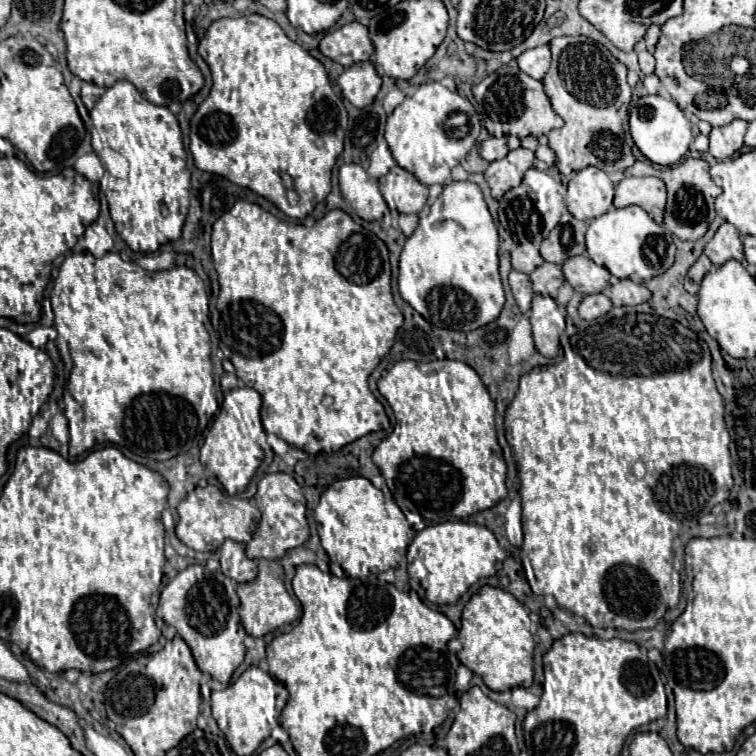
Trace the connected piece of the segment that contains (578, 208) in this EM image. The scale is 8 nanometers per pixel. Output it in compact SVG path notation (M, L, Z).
M587 166L569 180L565 202L577 220L599 218L613 206L613 182L603 170Z

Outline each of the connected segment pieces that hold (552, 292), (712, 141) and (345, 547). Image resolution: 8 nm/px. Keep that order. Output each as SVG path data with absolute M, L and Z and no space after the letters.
M543 262L539 268L535 268L535 272L531 272L531 282L533 282L533 290L539 294L549 294L549 296L557 296L559 286L565 282L561 266L559 264L551 264L551 262Z
M733 120L727 126L713 128L709 134L709 154L713 154L717 160L731 158L735 152L743 148L747 126L749 122L745 120Z
M361 476L333 482L321 494L313 516L319 522L321 546L330 562L339 564L351 578L366 579L371 574L395 568L413 534L399 506L393 500L387 500L379 488Z

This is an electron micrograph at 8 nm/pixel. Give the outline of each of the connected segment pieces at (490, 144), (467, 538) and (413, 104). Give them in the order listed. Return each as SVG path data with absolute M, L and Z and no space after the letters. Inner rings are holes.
M487 138L479 144L479 156L493 162L493 160L499 160L503 156L507 156L511 150L519 148L519 140L517 138Z
M441 522L421 530L413 542L417 544L419 554L429 572L429 586L425 590L425 596L429 602L435 604L457 602L469 590L471 584L475 584L479 578L493 576L505 560L505 550L501 550L493 532L487 526L479 524Z
M433 82L421 84L393 110L387 120L385 140L395 162L415 174L421 184L431 186L443 184L451 176L451 168L457 166L477 144L479 132L481 122L473 104L443 84Z

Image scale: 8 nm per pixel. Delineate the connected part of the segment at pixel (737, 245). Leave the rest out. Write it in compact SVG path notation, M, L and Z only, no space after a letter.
M723 222L711 242L705 246L705 254L715 266L725 264L727 260L743 260L743 242L739 230L733 224Z

